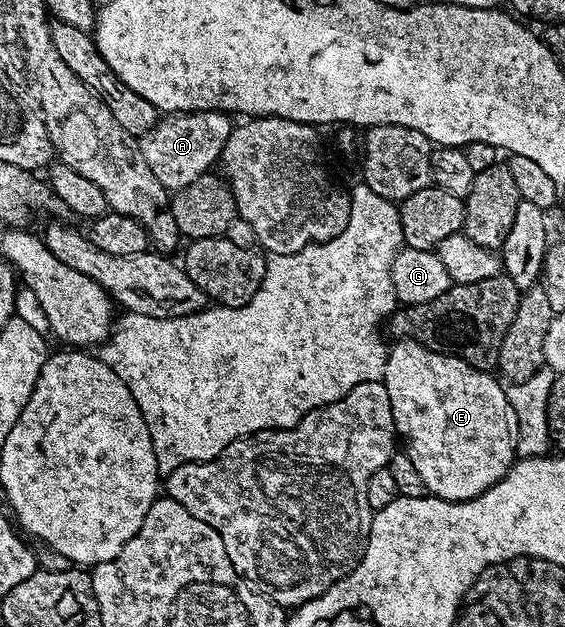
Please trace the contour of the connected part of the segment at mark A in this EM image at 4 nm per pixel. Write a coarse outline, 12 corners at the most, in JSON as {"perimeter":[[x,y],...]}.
{"perimeter":[[220,110],[159,117],[140,145],[167,192],[222,157]]}

